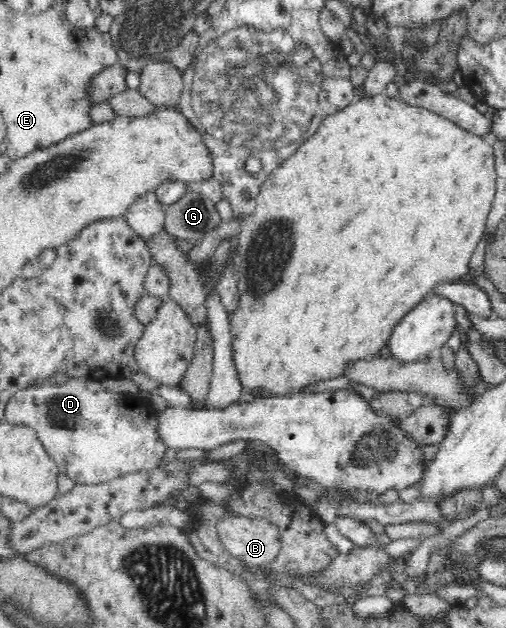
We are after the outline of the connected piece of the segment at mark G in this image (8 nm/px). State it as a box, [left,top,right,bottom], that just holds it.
[164,188,222,243]

